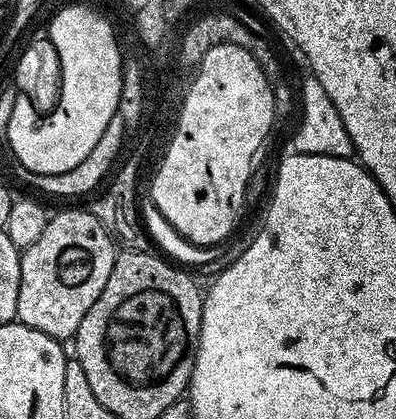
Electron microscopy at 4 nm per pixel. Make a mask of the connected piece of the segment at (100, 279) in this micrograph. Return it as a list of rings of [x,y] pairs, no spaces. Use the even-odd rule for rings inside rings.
[[[92,210],[61,211],[50,218],[35,245],[24,248],[21,256],[21,284],[17,298],[17,319],[31,329],[58,341],[72,340],[83,317],[95,305],[99,293],[111,277],[115,240]]]

